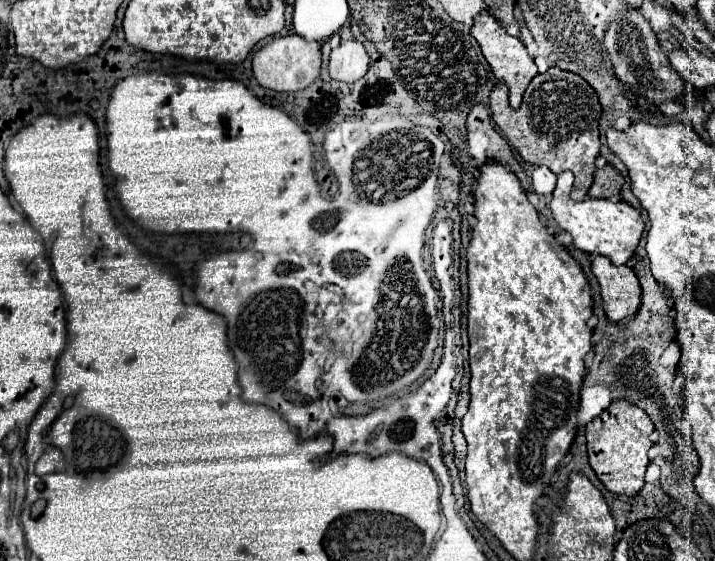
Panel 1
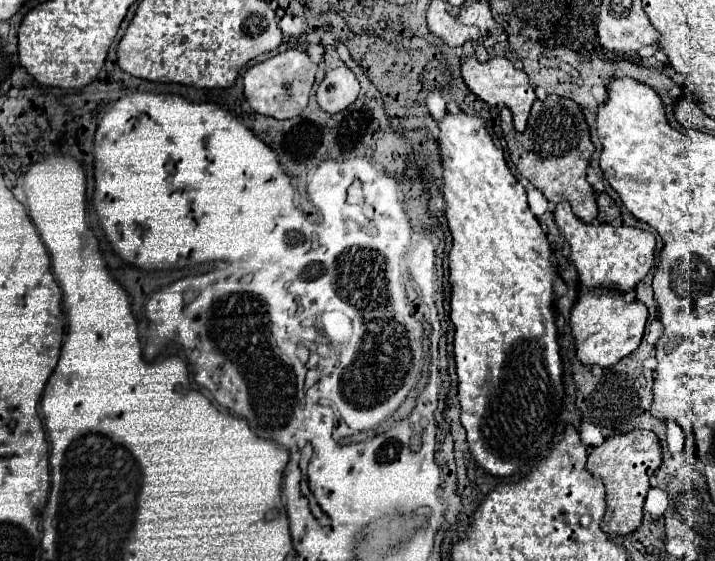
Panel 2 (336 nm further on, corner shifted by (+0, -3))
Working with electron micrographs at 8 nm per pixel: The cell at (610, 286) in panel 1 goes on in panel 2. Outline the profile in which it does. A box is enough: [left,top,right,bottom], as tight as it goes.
[570,291,648,367]

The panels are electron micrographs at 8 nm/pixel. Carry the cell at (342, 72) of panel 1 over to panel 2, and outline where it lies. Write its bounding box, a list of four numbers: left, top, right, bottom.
[316,65,360,115]

